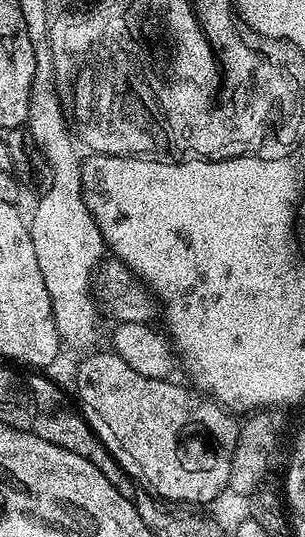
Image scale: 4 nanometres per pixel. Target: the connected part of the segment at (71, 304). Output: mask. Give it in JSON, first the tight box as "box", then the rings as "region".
{"box":[26,75,106,348],"region":[[[34,75],[32,80],[32,104],[30,105],[30,113],[28,114],[28,121],[26,124],[27,134],[31,135],[32,140],[36,142],[36,146],[40,148],[41,153],[46,157],[46,161],[48,162],[48,171],[50,172],[50,176],[52,175],[52,184],[49,185],[48,188],[45,189],[44,195],[42,194],[37,198],[36,201],[36,210],[31,212],[30,215],[30,230],[32,233],[32,240],[34,241],[34,254],[38,256],[38,265],[42,269],[42,277],[46,281],[46,289],[50,293],[50,297],[52,298],[52,312],[54,313],[54,321],[56,322],[56,328],[58,329],[58,333],[60,334],[61,344],[67,345],[68,343],[72,347],[88,347],[91,348],[93,344],[92,342],[96,339],[96,311],[98,315],[98,304],[93,298],[94,295],[94,272],[99,268],[102,260],[106,255],[106,244],[104,238],[102,237],[102,233],[98,229],[98,225],[96,224],[96,218],[92,216],[90,213],[90,209],[86,205],[86,201],[84,200],[84,190],[82,189],[82,185],[80,184],[80,169],[82,166],[81,156],[78,154],[78,147],[74,144],[73,136],[68,135],[64,131],[64,123],[60,123],[60,111],[56,111],[56,107],[52,107],[52,103],[56,103],[56,99],[52,99],[52,87],[49,86],[50,77],[48,75]]]}

